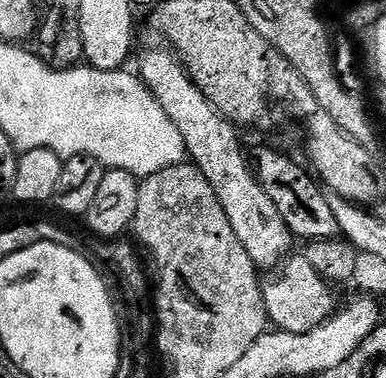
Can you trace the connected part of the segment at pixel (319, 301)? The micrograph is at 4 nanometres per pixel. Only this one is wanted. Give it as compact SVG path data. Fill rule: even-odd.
M307 254L295 255L279 268L281 271L277 279L272 279L269 283L267 280L263 284L264 304L266 318L275 330L301 335L318 329L318 325L322 325L331 315L336 314L338 302L336 303L336 295L332 292L335 291L333 284L322 278L318 269L314 269L314 265L310 265Z

